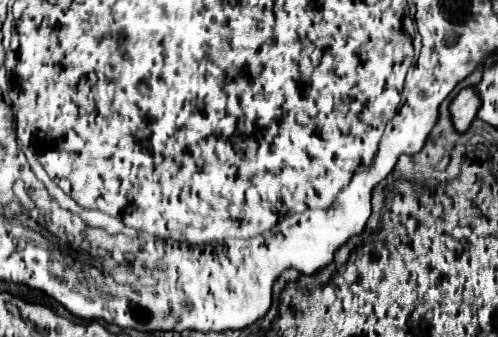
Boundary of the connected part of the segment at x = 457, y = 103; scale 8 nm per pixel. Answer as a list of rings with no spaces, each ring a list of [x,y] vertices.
[[[463,88],[457,94],[457,98],[453,98],[449,112],[451,112],[451,122],[459,134],[463,134],[469,128],[469,124],[475,120],[477,108],[479,108],[479,96],[475,88]]]

